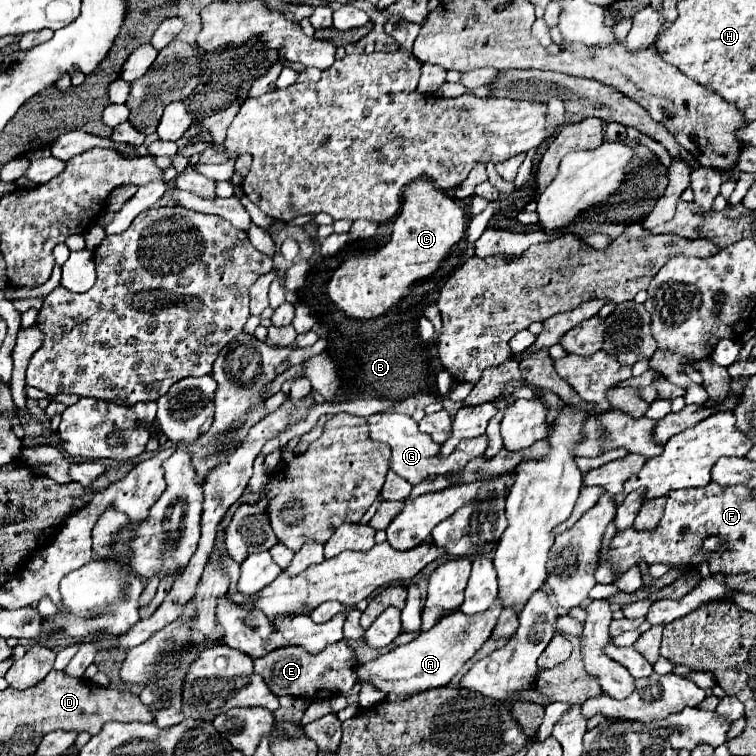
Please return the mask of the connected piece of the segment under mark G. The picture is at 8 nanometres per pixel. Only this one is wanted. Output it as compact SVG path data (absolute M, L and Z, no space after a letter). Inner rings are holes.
M383 412L383 414L373 414L367 420L369 420L369 428L371 428L371 438L379 440L379 442L387 442L391 446L391 470L397 476L405 478L411 486L415 486L423 480L435 480L437 476L457 474L467 466L469 460L483 456L483 452L487 448L487 436L481 436L477 440L463 440L459 444L459 448L445 458L445 456L441 456L439 444L435 444L429 434L419 432L417 422L407 414Z

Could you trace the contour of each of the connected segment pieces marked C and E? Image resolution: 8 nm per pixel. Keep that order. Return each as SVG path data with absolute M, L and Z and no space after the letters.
M417 180L417 184L411 184L409 188L405 188L405 204L401 206L401 212L393 222L391 240L375 254L353 256L345 260L333 272L333 278L327 284L327 294L347 316L377 318L383 312L387 312L391 306L395 306L415 280L431 276L437 270L439 262L449 252L449 248L455 246L463 236L465 236L465 214L459 208L459 204L453 198L449 198L445 192L437 192L433 184L425 184L425 180Z
M341 640L335 644L329 644L325 650L317 654L303 652L303 648L289 646L275 652L269 652L261 660L255 662L255 672L263 676L265 684L275 696L293 696L293 698L307 698L307 700L319 700L319 698L331 698L335 694L345 694L355 686L355 672L353 666L357 664L355 652Z

